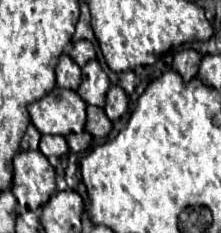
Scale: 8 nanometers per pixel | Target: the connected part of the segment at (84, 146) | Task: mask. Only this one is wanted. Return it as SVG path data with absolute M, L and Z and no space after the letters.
M82 132L82 134L68 134L66 140L68 140L68 146L70 146L72 152L82 154L82 152L86 152L86 150L90 148L90 140L92 140L92 136L86 134L86 132Z

